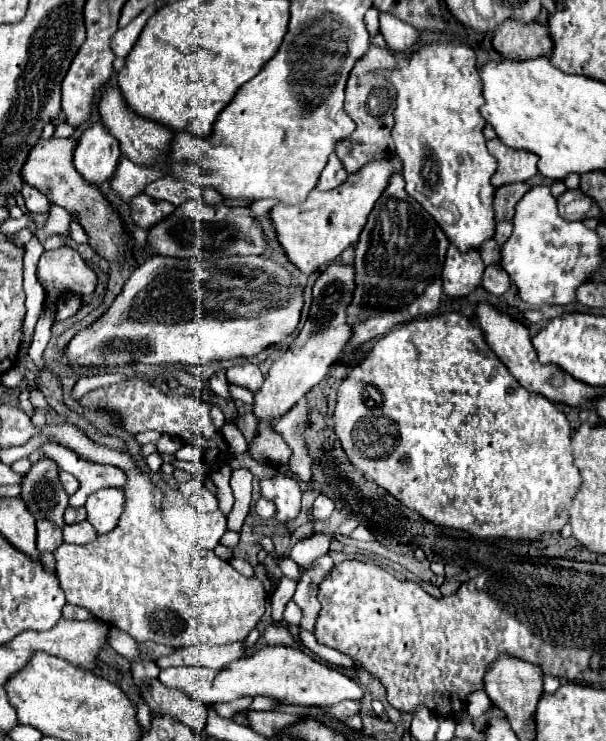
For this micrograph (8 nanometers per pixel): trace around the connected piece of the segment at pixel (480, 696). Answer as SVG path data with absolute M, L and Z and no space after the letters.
M473 692L473 694L469 696L467 712L471 714L471 718L477 718L477 716L481 716L483 712L487 712L487 710L491 710L491 708L493 708L493 704L491 704L491 700L487 698L485 692Z

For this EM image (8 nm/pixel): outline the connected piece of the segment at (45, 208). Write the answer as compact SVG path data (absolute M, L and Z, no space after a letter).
M25 184L23 186L23 198L25 198L25 206L33 212L33 214L49 214L51 202L45 194L37 192L33 186Z

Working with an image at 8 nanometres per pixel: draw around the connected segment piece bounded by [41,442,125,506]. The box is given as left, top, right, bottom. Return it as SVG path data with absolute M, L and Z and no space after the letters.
M43 444L41 450L45 454L49 454L49 458L55 458L59 462L59 466L67 472L71 472L79 482L79 490L69 496L69 506L83 506L87 496L99 488L107 488L107 486L125 486L125 476L119 468L115 466L103 466L103 464L93 464L81 458L71 460L71 452L59 444Z

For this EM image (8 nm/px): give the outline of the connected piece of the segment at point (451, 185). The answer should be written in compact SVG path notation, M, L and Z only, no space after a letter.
M459 40L433 44L413 52L407 60L407 66L381 74L389 76L389 82L397 90L395 128L391 134L397 146L395 152L403 162L401 174L407 182L405 190L437 220L449 244L453 244L463 254L469 250L479 250L485 240L493 238L497 224L493 212L495 188L491 184L491 176L497 170L497 160L493 160L485 148L485 120L479 112L485 100L481 96L481 78L475 66L475 52Z

